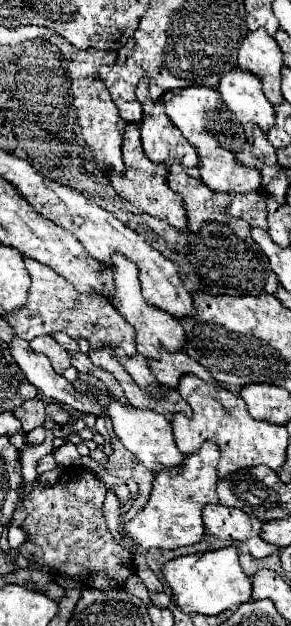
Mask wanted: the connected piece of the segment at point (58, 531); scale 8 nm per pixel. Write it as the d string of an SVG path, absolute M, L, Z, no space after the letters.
M67 468L63 476L59 478L57 484L43 488L43 486L33 486L33 492L23 500L27 518L23 522L23 530L29 536L29 544L21 548L21 554L27 558L27 552L35 554L35 562L39 566L51 568L55 574L67 576L75 582L79 582L83 588L97 588L101 592L123 588L125 580L131 576L133 562L123 562L117 554L117 542L113 540L111 532L107 530L105 517L101 506L105 502L107 488L89 472L83 468Z

